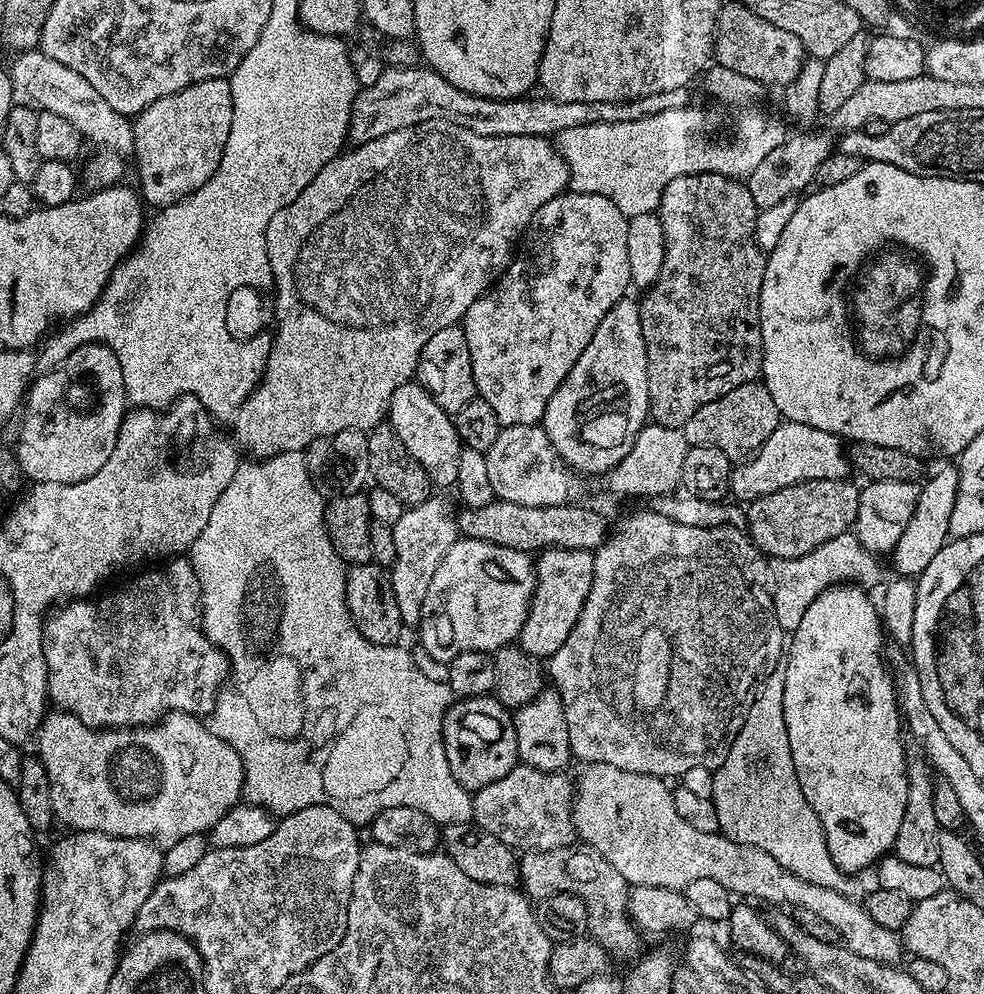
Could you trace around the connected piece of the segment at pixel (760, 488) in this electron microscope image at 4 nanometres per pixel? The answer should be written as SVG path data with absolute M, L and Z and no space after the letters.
M783 421L770 434L752 457L733 467L730 492L737 501L751 502L800 481L816 479L845 479L852 470L845 456L843 441L828 431L818 430L806 423Z

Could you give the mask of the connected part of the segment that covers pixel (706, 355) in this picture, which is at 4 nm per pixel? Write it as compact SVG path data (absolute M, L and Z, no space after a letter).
M695 172L674 178L666 186L660 199L658 215L664 231L666 258L662 258L662 270L652 287L643 293L644 300L639 301L642 318L642 338L646 342L646 370L648 371L648 415L653 425L683 429L694 412L708 402L722 398L735 387L743 383L759 381L764 367L764 347L762 346L762 326L760 325L760 295L766 253L756 245L756 213L758 209L751 197L747 183L735 176L723 176L717 172Z

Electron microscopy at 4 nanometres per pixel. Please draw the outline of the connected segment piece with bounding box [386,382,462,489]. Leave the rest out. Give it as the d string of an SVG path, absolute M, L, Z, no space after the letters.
M409 382L398 386L388 403L387 423L392 425L394 434L402 438L402 446L410 450L410 458L426 470L437 489L455 485L458 478L458 458L460 457L460 436L456 433L455 419L430 398L430 394L419 382Z

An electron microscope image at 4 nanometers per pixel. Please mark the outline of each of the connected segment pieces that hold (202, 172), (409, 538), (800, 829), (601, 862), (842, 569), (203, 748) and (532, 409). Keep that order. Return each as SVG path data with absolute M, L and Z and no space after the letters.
M210 78L194 82L166 98L158 98L135 117L133 128L134 162L140 175L138 192L145 201L155 206L177 203L203 186L222 162L226 138L232 121L232 86L225 78Z
M433 498L421 504L405 507L402 518L398 518L398 522L391 527L394 536L394 550L396 551L390 567L394 602L398 602L400 621L406 626L416 626L420 623L422 602L426 602L426 590L430 590L430 581L434 578L434 570L438 570L438 562L442 562L442 558L446 558L449 550L456 545L458 524L454 516L448 513L447 506L439 498Z
M739 732L730 754L726 754L726 762L712 773L711 801L723 835L739 844L766 850L774 862L814 886L837 891L842 898L861 899L862 891L856 881L859 879L843 872L830 858L822 822L818 822L818 814L806 802L802 786L798 786L786 732Z
M584 846L576 847L524 852L518 860L519 887L536 902L550 898L555 892L565 892L582 898L588 915L588 932L593 940L613 953L628 952L631 948L638 947L641 933L630 919L628 881L597 852Z
M843 532L810 554L798 559L775 561L770 568L772 579L772 601L775 604L775 616L784 631L793 632L798 628L805 612L813 607L816 598L828 588L852 583L864 590L876 587L882 572L873 553L861 546L855 533Z
M52 711L40 721L34 745L49 779L55 819L69 824L69 829L150 840L169 846L190 835L207 833L218 818L241 803L244 791L242 758L238 758L236 751L226 746L218 734L210 731L199 715L170 712L151 726L101 730L83 724L73 712Z
M565 190L559 196L550 198L550 202L543 204L535 214L532 215L532 221L528 223L528 228L524 231L522 239L518 244L518 255L509 263L508 267L500 273L495 281L496 288L489 287L484 295L479 296L470 306L470 310L464 316L462 327L466 334L466 342L470 346L470 362L474 370L474 382L476 383L476 391L486 402L490 402L490 407L494 409L494 414L498 414L501 425L518 426L519 424L540 424L544 418L544 411L550 402L550 398L554 394L554 390L558 390L558 386L562 386L562 382L566 378L566 374L570 374L570 370L574 366L574 362L578 362L578 358L582 358L582 350L586 350L586 346L590 346L590 338L594 338L594 330L598 330L598 322L602 322L602 318L606 318L606 310L610 310L610 306L614 306L614 302L618 302L629 291L632 284L632 275L630 274L630 262L626 259L626 234L628 233L629 217L622 214L622 210L618 210L618 206L614 206L614 202L610 202L610 198L606 198L602 194L586 194L585 192L573 192Z

